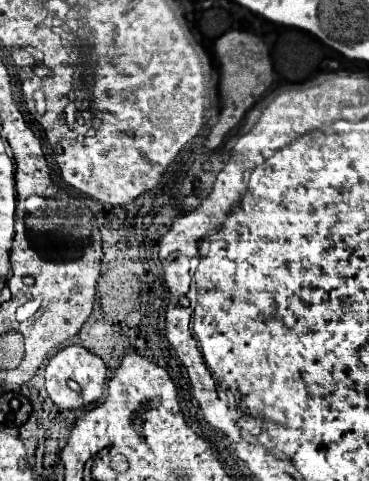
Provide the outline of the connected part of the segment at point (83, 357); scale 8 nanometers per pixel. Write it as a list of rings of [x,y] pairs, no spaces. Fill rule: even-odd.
[[[66,346],[58,350],[52,360],[46,366],[44,372],[46,378],[46,390],[52,402],[60,408],[76,410],[82,406],[88,406],[90,402],[96,402],[102,392],[104,392],[104,382],[106,382],[106,366],[100,356],[88,352],[82,346]]]

